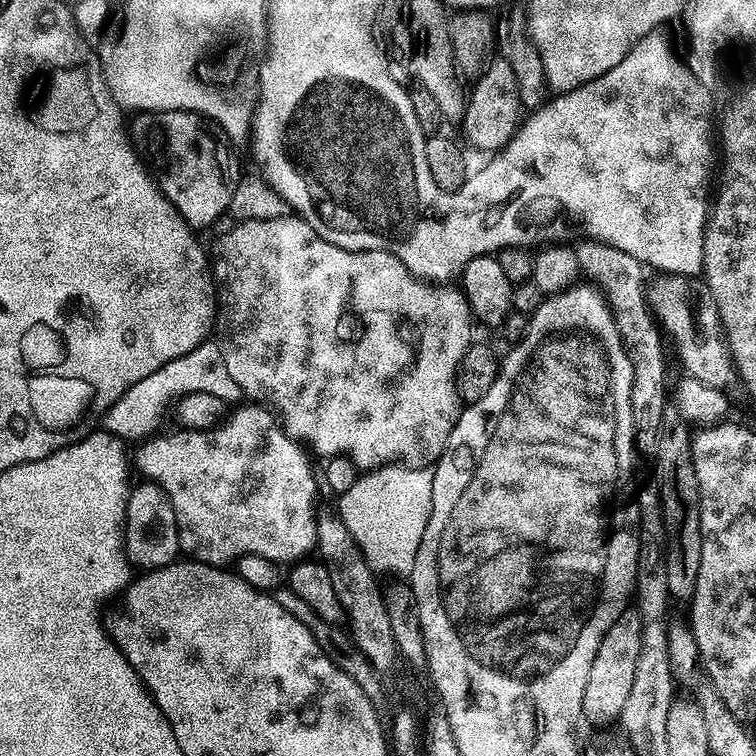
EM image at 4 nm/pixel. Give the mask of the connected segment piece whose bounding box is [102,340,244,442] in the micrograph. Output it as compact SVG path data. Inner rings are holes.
M204 341L181 358L174 358L173 361L166 362L149 377L144 378L142 382L130 386L118 402L112 404L103 413L103 429L119 440L143 441L161 429L159 426L167 404L169 403L169 407L175 400L190 393L211 394L224 404L228 404L228 402L236 404L243 399L241 387L227 372L227 365L222 359L221 348L217 341Z

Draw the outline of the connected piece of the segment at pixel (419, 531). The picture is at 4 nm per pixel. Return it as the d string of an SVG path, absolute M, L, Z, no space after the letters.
M389 464L383 468L374 468L360 474L350 490L339 497L340 521L350 532L368 567L377 574L383 572L411 573L422 534L426 534L426 522L430 522L432 509L432 468L428 466L401 466Z

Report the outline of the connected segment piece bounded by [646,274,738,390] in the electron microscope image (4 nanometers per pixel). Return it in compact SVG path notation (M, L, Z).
M660 274L655 277L657 280L651 281L646 295L651 307L653 317L658 321L659 327L676 342L678 352L684 359L684 368L687 375L693 380L702 382L710 388L727 389L727 384L737 379L738 373L732 363L731 355L715 356L708 352L704 345L704 336L696 332L696 320L692 317L692 304L688 301L689 281L683 276L673 276L671 274Z

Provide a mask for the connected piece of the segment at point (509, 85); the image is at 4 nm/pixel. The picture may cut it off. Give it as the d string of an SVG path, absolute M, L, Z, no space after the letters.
M495 57L479 75L477 82L466 96L462 125L468 140L476 148L498 152L512 140L520 118L520 88L517 85L517 76L510 66L507 57Z

